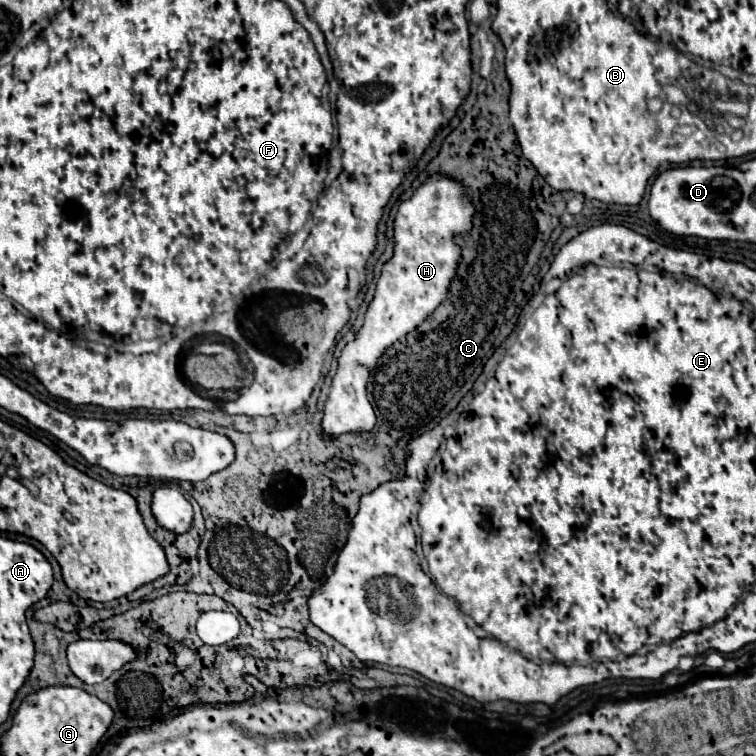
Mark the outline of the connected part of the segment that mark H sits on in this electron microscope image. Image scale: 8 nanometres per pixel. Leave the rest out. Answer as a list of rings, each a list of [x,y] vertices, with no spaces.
[[[448,177],[428,179],[428,183],[418,187],[416,193],[408,201],[400,203],[396,223],[394,223],[394,257],[382,267],[382,277],[376,283],[376,295],[368,307],[364,327],[358,331],[358,339],[348,343],[344,347],[342,355],[338,357],[338,373],[332,379],[330,397],[326,401],[324,419],[322,419],[324,437],[338,437],[348,431],[352,431],[352,433],[372,431],[372,427],[376,423],[376,415],[366,397],[368,375],[374,369],[376,359],[396,339],[404,337],[408,331],[414,331],[428,317],[428,313],[432,313],[446,299],[448,283],[454,277],[458,259],[460,259],[460,249],[456,243],[452,243],[452,235],[454,235],[454,231],[460,231],[460,233],[468,231],[472,227],[472,215],[474,215],[474,207],[470,205],[470,201],[466,197],[466,189]]]

